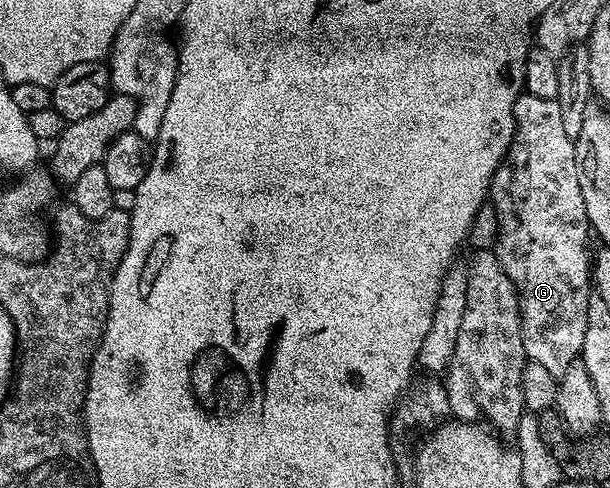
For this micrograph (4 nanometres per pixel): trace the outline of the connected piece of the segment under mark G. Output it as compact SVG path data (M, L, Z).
M523 92L517 99L513 109L515 116L515 134L511 140L509 151L505 159L497 167L497 171L491 180L489 190L490 204L494 205L499 220L499 240L497 242L497 252L499 262L509 275L509 279L515 285L515 290L519 293L519 310L523 312L523 346L527 352L528 362L540 365L542 372L556 379L562 379L565 371L569 371L571 365L580 360L583 344L585 343L585 323L589 320L589 299L593 292L593 280L591 278L591 269L593 266L593 257L589 252L587 254L587 233L589 237L589 226L587 216L585 215L585 202L581 199L581 183L577 183L577 159L575 158L575 142L565 131L565 126L561 124L561 107L556 99L538 98L529 92Z

